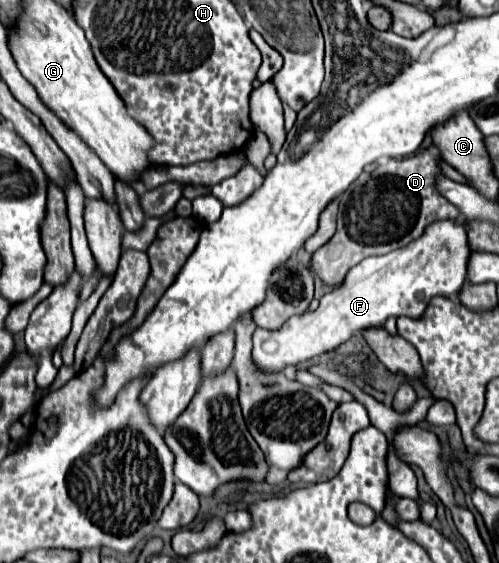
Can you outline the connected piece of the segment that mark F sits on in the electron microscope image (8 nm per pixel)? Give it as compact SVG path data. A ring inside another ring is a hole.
M445 220L427 226L427 232L419 240L413 240L411 244L385 256L369 256L361 260L355 268L351 268L343 286L321 298L317 310L293 316L279 330L257 328L253 334L253 364L265 374L283 372L289 364L299 366L315 356L335 350L357 332L381 328L387 318L407 316L419 320L431 298L459 298L467 274L467 256L469 248L465 224Z

